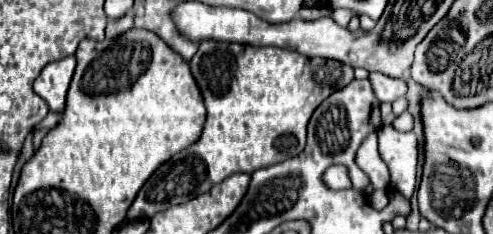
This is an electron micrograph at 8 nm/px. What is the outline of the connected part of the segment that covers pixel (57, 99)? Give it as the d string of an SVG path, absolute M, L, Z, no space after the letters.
M69 55L69 59L47 63L41 75L35 79L35 93L47 101L51 111L57 111L57 113L63 111L73 69L75 69L75 55Z

